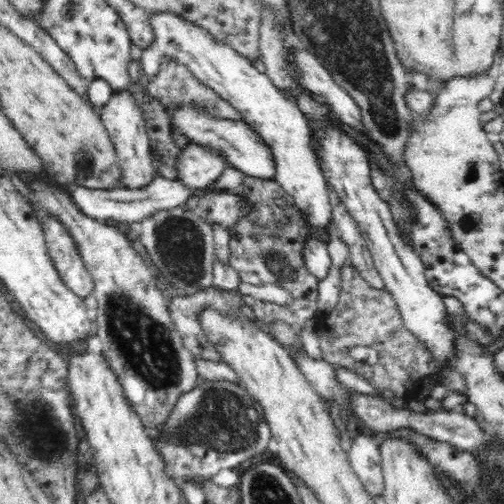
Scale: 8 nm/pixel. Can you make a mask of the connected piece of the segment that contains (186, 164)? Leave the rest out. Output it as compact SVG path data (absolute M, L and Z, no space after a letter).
M189 143L181 149L176 160L178 180L188 189L204 190L210 187L228 167L224 155L196 143Z

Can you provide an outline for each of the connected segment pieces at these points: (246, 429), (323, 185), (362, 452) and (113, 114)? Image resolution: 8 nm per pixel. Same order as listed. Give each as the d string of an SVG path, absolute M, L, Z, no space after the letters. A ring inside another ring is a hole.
M199 378L194 388L178 397L174 408L161 425L160 428L147 429L147 434L162 457L165 473L180 488L184 484L194 483L194 480L210 478L222 468L238 468L244 460L266 451L271 439L271 431L260 403L250 397L241 384L226 380L212 381Z
M162 11L148 16L148 22L152 25L154 40L144 49L142 62L150 64L150 60L156 62L156 56L162 58L164 55L178 59L196 79L238 109L242 120L270 147L276 163L274 180L294 199L295 207L304 214L310 229L315 234L318 230L327 230L333 220L329 197L332 188L326 182L317 155L310 146L312 130L297 104L287 100L270 77L260 73L250 59L232 49L232 45L216 41L202 25Z
M359 435L353 440L352 448L347 452L351 467L370 494L382 495L385 482L378 444L372 437L364 435Z
M126 89L115 91L110 101L104 107L98 108L98 113L116 149L116 160L122 171L122 176L120 176L122 186L143 189L157 175L157 172L151 155L150 139L146 134L146 121L142 117L137 100Z

